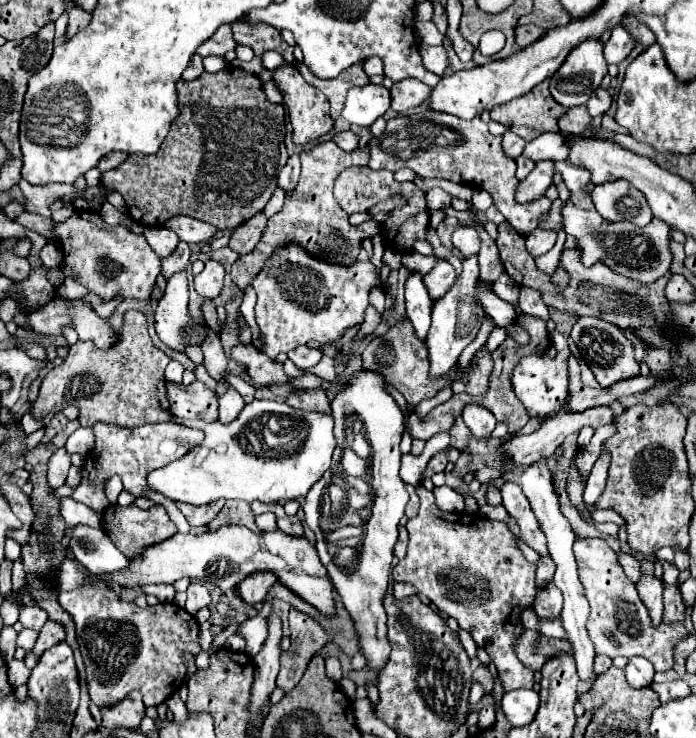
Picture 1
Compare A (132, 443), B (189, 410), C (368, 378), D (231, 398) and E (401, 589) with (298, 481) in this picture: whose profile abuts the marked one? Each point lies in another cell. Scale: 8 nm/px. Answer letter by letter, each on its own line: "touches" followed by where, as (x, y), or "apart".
A: touches (182, 455)
B: touches (194, 419)
C: touches (315, 483)
D: touches (234, 419)
E: apart

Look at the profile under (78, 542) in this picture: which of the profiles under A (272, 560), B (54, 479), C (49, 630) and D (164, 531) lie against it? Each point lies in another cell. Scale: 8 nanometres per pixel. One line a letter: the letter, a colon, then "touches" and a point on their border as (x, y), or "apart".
A: touches (115, 571)
B: apart
C: apart
D: touches (113, 544)

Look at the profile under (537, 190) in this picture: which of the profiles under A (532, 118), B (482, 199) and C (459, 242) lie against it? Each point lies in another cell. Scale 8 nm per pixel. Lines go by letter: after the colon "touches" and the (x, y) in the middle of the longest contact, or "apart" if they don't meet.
A: apart
B: apart
C: apart

